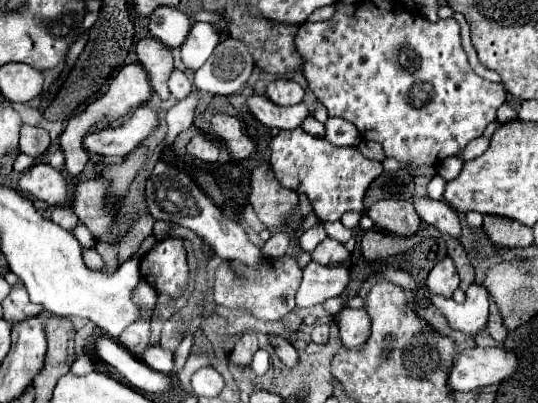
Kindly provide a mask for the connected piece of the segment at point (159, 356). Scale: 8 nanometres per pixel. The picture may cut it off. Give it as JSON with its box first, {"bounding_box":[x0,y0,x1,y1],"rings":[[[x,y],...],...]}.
{"bounding_box":[143,347,175,375],"rings":[[[149,347],[145,353],[143,353],[143,361],[159,371],[159,373],[165,373],[165,375],[173,375],[173,367],[175,367],[175,357],[171,351],[165,351],[161,347]]]}

